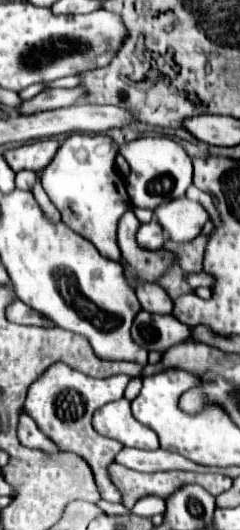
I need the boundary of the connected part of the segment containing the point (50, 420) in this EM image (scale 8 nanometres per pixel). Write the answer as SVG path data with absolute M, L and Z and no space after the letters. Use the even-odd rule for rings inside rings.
M64 363L52 365L36 383L32 383L26 403L24 403L24 413L32 415L38 427L58 445L62 451L72 451L78 453L88 461L88 465L94 471L98 491L102 499L110 503L122 503L122 495L116 485L112 485L112 479L108 475L108 465L112 465L114 457L124 449L120 441L108 439L100 433L94 431L92 427L92 415L96 409L104 407L110 401L118 401L124 397L124 389L128 385L130 377L128 375L114 375L108 379L94 379L84 373L78 373Z

